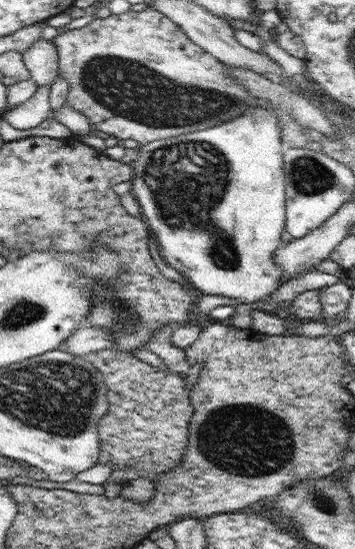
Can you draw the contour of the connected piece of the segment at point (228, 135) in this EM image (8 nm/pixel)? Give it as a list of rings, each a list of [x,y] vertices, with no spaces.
[[[257,108],[246,111],[236,119],[230,119],[228,123],[222,123],[216,127],[208,127],[202,131],[178,135],[168,139],[160,139],[143,145],[138,152],[138,159],[132,163],[133,178],[131,179],[131,192],[141,208],[141,215],[147,222],[152,235],[158,238],[160,253],[166,259],[167,265],[180,271],[184,277],[190,279],[190,283],[206,295],[222,295],[228,299],[236,299],[241,304],[252,304],[256,301],[268,299],[278,291],[285,275],[280,264],[274,260],[276,249],[284,244],[280,236],[285,229],[285,172],[283,171],[282,127],[276,119],[274,110]]]

